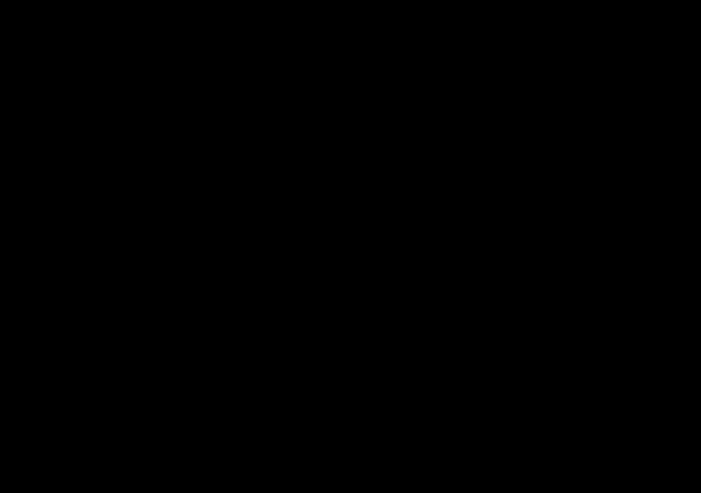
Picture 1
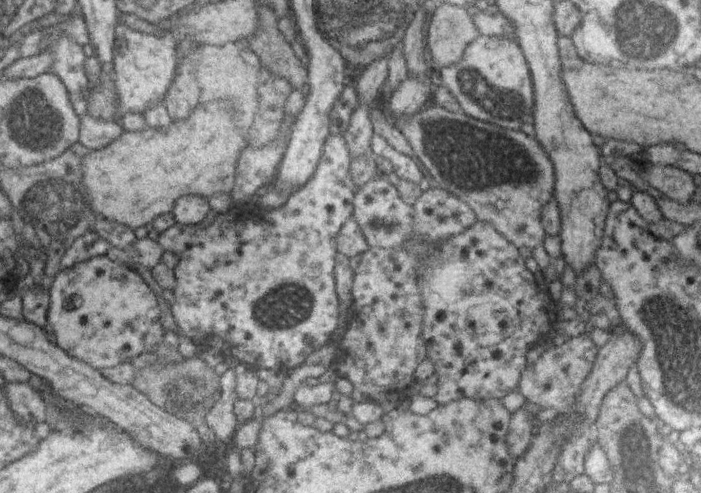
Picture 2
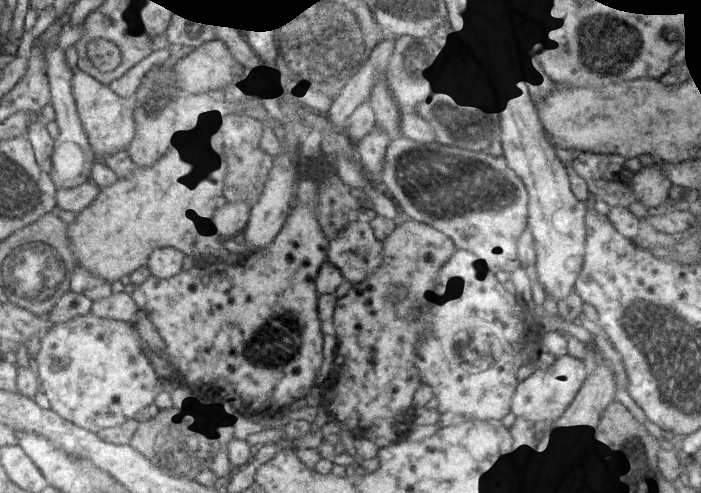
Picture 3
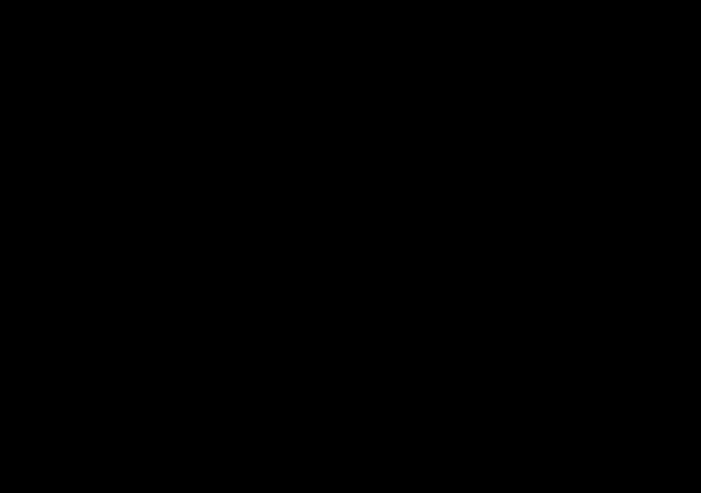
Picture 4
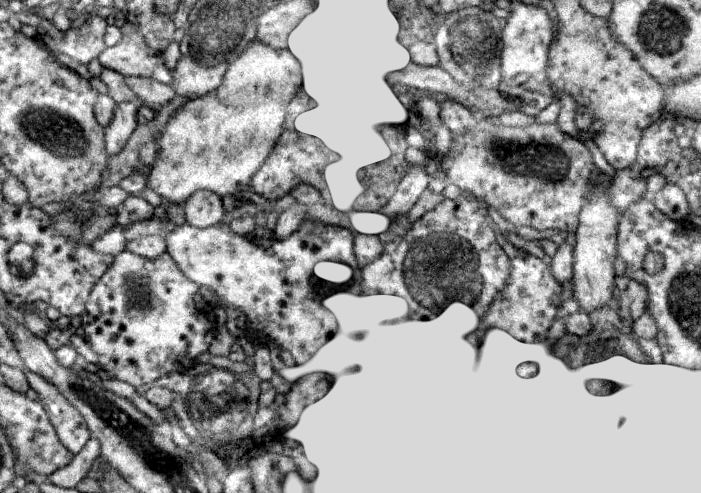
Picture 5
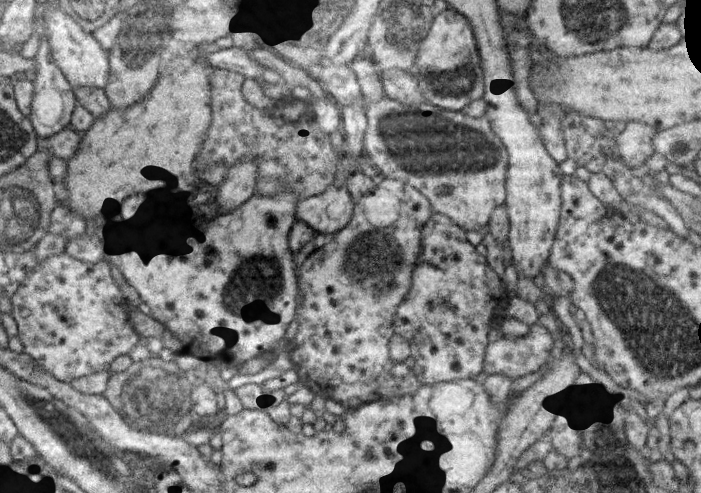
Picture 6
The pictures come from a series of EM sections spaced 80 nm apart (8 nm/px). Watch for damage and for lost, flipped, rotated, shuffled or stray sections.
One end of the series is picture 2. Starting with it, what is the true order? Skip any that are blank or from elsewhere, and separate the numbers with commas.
2, 3, 6, 5

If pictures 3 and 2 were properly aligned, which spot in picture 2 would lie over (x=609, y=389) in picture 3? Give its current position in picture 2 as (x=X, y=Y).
(x=617, y=376)

